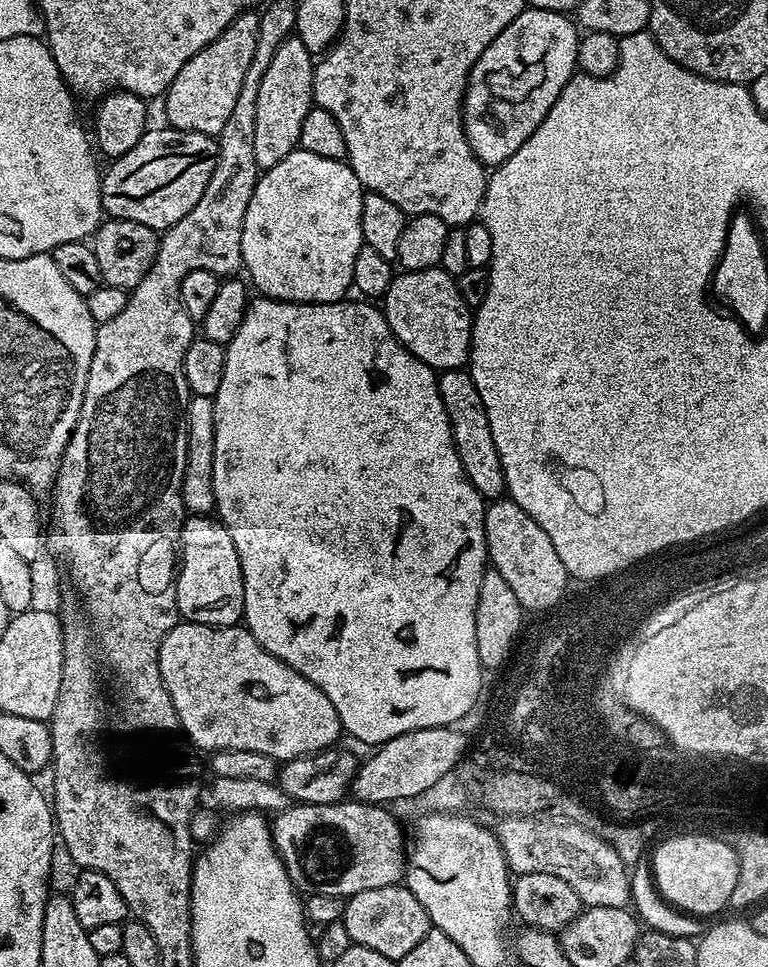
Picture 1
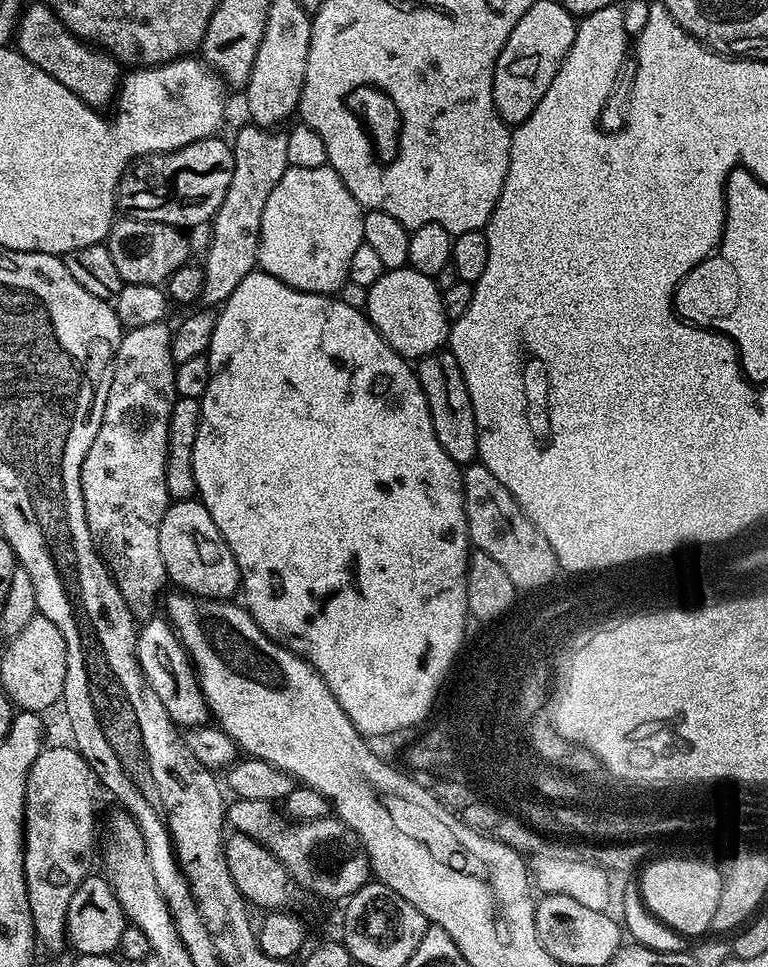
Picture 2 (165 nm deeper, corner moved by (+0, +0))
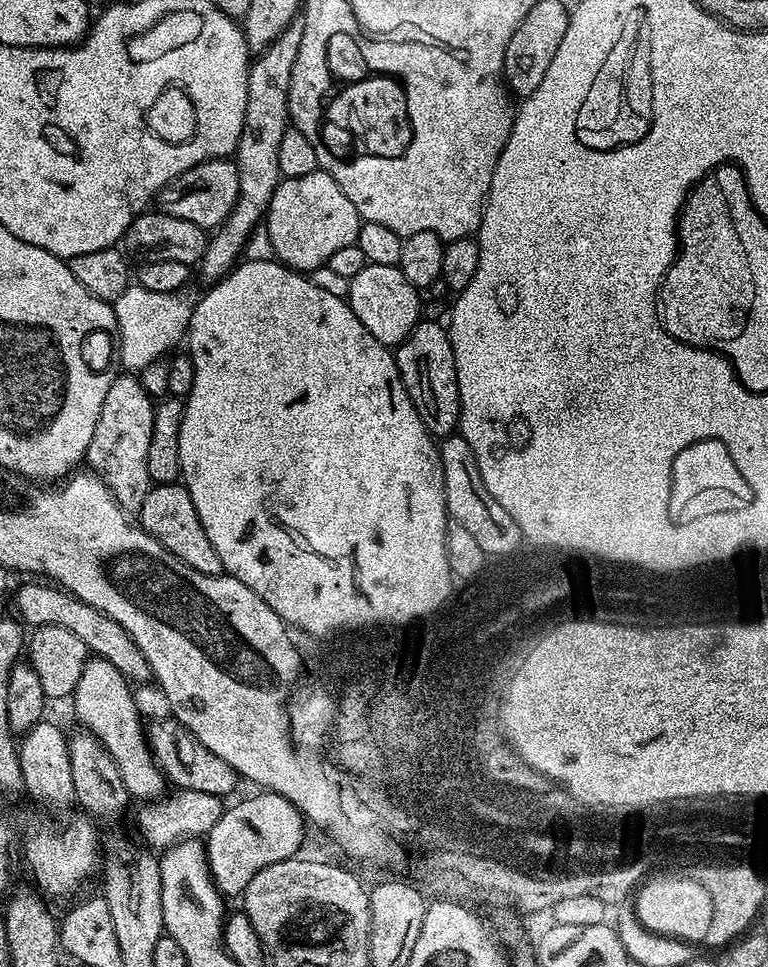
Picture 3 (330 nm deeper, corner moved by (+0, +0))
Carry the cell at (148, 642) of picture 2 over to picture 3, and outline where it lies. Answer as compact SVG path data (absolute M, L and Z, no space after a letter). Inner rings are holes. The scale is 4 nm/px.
M48 582L32 583L36 584L24 584L17 592L16 589L14 592L16 608L20 611L18 616L25 625L32 624L33 629L42 626L62 626L66 630L78 634L78 638L82 638L82 642L86 642L88 651L93 657L110 662L110 666L114 666L123 676L127 676L129 681L144 682L149 679L148 663L142 650L138 650L138 646L130 638L130 634L126 634L126 630L122 626L118 626L118 622L114 622L114 618L104 616L94 606L82 602L77 596L73 596L71 592L66 592L59 586L53 586Z

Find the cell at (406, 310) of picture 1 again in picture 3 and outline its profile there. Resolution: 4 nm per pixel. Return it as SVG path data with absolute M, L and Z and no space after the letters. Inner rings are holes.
M367 263L348 282L349 306L358 314L358 322L378 338L378 342L389 346L399 344L410 335L422 319L422 296L410 283L399 266L378 266Z

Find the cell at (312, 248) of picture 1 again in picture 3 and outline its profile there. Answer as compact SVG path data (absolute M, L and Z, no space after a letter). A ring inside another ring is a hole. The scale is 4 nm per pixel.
M323 170L302 174L302 178L281 179L268 204L267 222L273 257L287 268L305 274L325 267L336 250L355 244L362 223L354 202L342 194L336 179Z

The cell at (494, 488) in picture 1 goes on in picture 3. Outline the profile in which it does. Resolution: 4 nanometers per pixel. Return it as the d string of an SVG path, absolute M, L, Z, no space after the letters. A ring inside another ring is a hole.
M421 319L414 331L395 349L394 355L402 382L426 430L436 438L453 435L460 422L460 395L454 350L447 327L444 324Z

